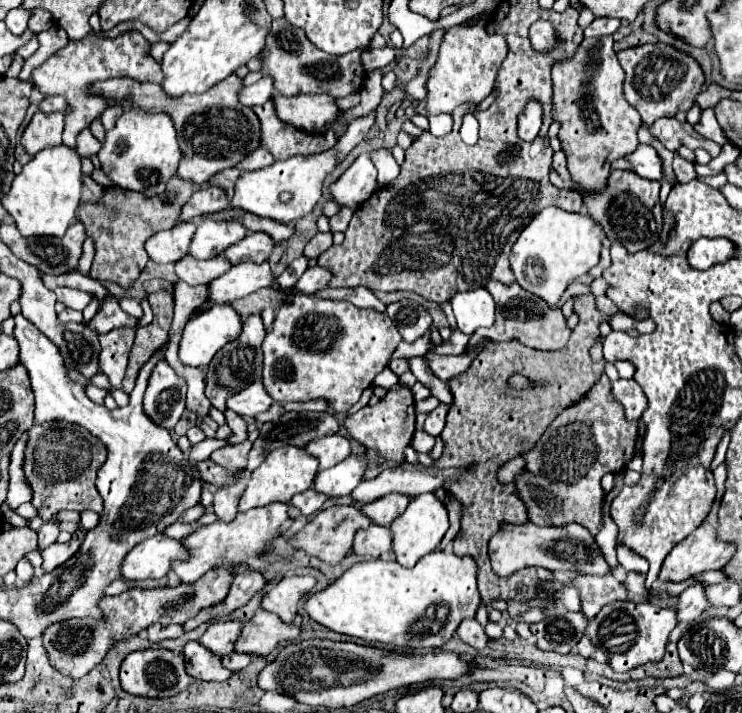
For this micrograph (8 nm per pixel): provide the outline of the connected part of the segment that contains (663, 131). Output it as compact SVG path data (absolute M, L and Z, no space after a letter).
M665 117L659 119L657 123L653 123L653 127L649 129L653 137L657 137L669 151L677 151L681 145L689 147L689 149L699 149L703 147L705 151L711 153L711 157L717 157L721 153L721 147L713 141L707 141L705 137L701 137L699 133L693 131L693 127L685 121L679 123L675 117Z

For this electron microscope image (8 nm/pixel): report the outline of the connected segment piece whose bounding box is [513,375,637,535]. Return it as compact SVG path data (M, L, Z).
M601 375L593 391L581 403L555 417L539 441L523 455L525 471L515 477L513 485L527 507L531 523L555 527L579 523L591 535L597 535L605 499L601 477L623 471L635 455L637 441L637 421L623 417L621 407L609 399L609 387L611 381Z

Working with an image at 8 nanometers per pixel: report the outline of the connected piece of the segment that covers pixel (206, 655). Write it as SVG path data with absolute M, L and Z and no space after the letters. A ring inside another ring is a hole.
M189 641L183 647L183 657L187 661L187 673L199 681L225 681L231 675L221 665L221 659L201 647L199 641Z

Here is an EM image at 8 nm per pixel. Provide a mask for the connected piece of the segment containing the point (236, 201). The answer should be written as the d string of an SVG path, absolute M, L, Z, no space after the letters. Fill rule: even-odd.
M371 111L369 115L365 117L359 117L355 119L345 135L337 141L337 145L329 151L323 151L319 155L297 155L297 157L289 157L285 161L275 161L273 165L269 167L263 167L263 169L257 169L257 171L249 171L249 173L241 173L241 177L235 181L235 193L229 201L229 207L231 209L243 209L247 213L253 213L257 217L267 217L267 219L273 219L277 223L291 223L291 221L297 221L305 215L311 213L311 209L319 203L321 199L321 193L323 193L323 181L325 177L335 169L337 163L343 161L343 157L359 143L365 139L367 131L373 127L375 123L375 111ZM283 191L291 191L293 193L293 199L283 203L279 199L279 195Z

